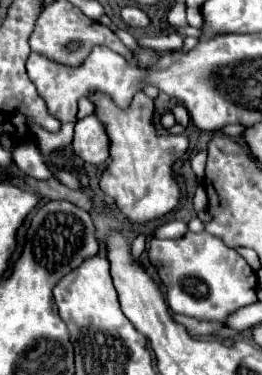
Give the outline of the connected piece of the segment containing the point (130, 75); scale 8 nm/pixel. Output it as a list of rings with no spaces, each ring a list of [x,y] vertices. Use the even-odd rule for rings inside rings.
[[[98,45],[92,49],[92,53],[88,55],[88,59],[82,63],[82,67],[78,69],[68,69],[64,65],[58,65],[58,63],[52,63],[50,59],[38,55],[38,53],[30,53],[28,57],[28,63],[26,63],[26,71],[28,71],[28,77],[32,79],[32,83],[36,85],[38,93],[42,95],[42,99],[46,101],[48,105],[48,111],[60,119],[62,123],[66,121],[76,121],[76,111],[78,111],[78,99],[84,97],[90,89],[92,91],[104,91],[108,93],[116,105],[120,107],[126,107],[132,99],[132,95],[136,93],[136,63],[134,61],[128,61]]]

